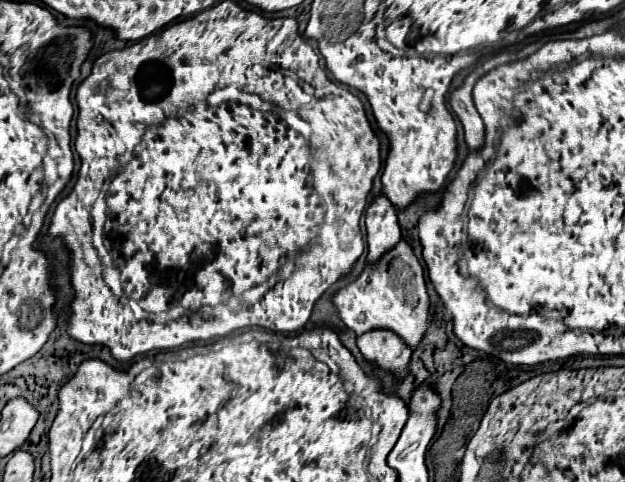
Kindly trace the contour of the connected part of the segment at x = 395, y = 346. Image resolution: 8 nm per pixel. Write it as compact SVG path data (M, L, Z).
M373 329L357 337L357 347L365 355L367 361L375 361L383 369L395 371L399 379L407 375L407 363L411 357L411 349L407 343L389 329Z

